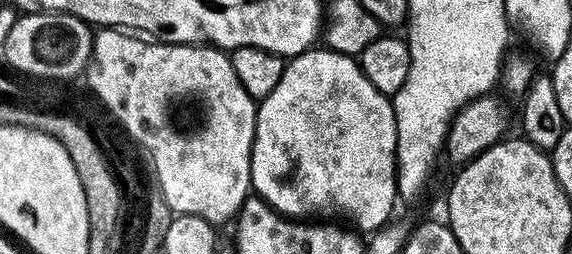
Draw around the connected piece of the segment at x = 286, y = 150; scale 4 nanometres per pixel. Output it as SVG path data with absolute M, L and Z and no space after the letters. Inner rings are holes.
M332 50L317 51L300 52L292 57L286 63L283 78L279 78L275 90L257 104L249 183L256 195L283 216L336 218L362 233L372 234L389 223L394 215L393 203L399 200L397 123L393 105L390 97L367 82L354 57Z

